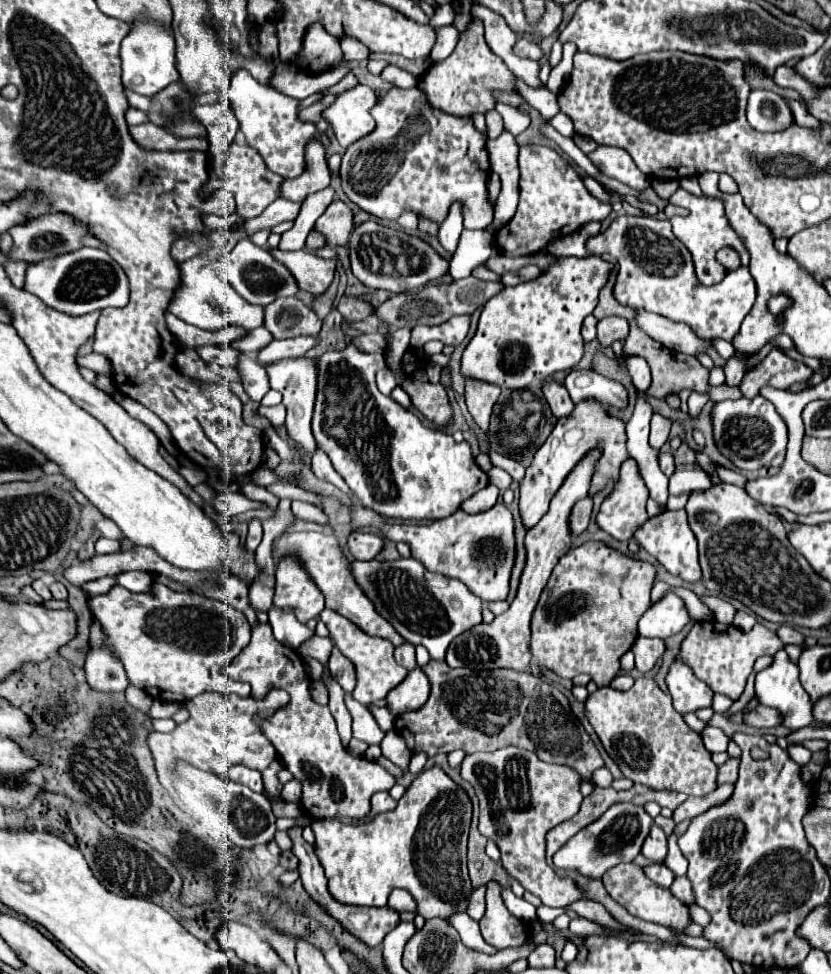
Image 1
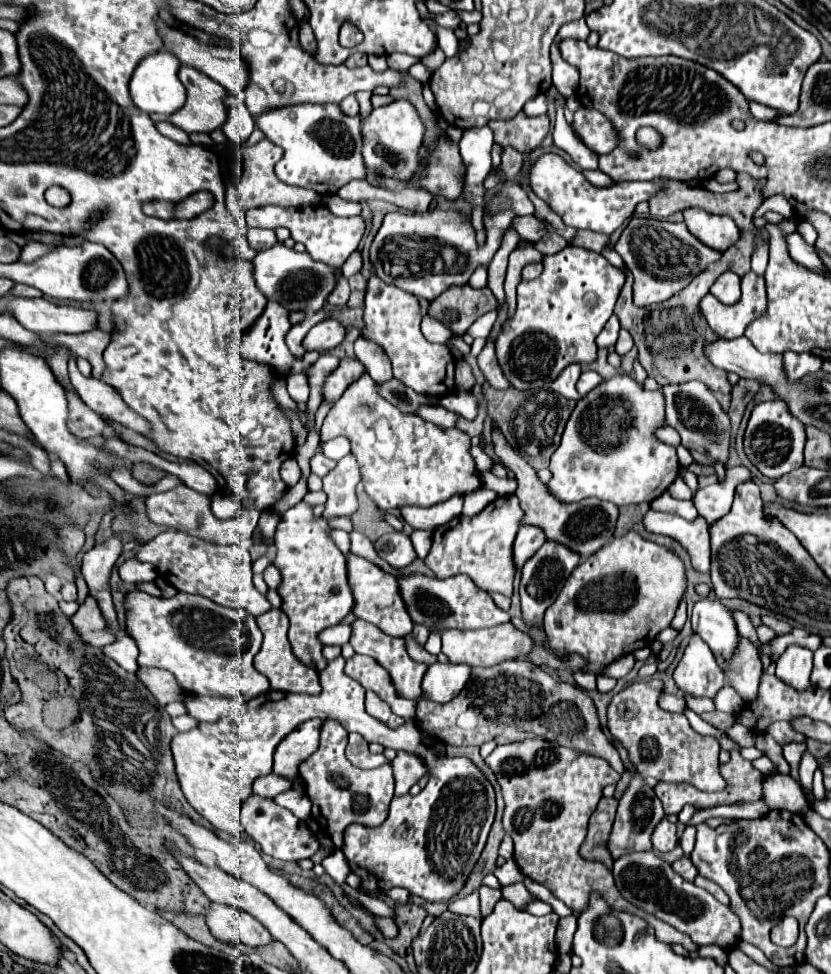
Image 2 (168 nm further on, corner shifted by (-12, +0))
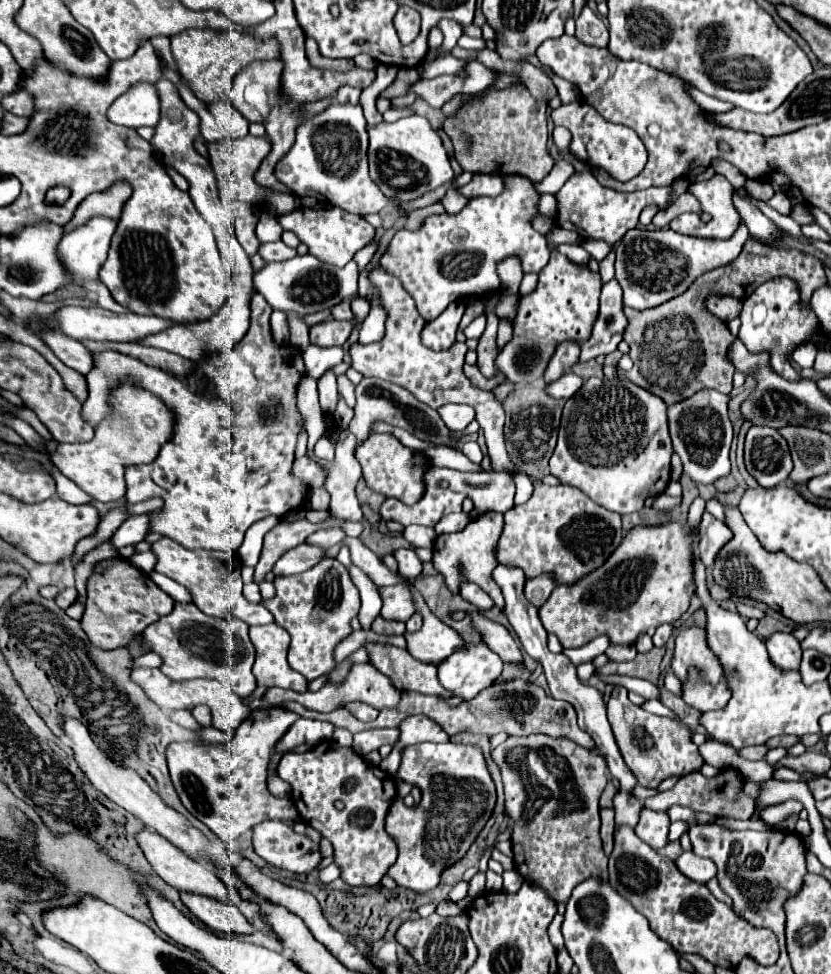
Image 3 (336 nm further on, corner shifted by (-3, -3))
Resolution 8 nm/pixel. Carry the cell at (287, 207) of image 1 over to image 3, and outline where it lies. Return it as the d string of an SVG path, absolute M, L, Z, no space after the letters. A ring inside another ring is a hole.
M276 241L271 243L262 243L260 249L258 249L258 255L264 259L264 261L284 261L284 259L290 259L294 257L294 251L282 241Z

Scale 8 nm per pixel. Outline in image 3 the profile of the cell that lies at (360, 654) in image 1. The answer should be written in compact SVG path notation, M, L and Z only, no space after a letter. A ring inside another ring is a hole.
M364 643L370 663L382 671L400 691L418 691L422 695L444 695L450 697L446 689L440 687L436 679L436 667L432 663L422 663L406 649L394 647L390 643Z

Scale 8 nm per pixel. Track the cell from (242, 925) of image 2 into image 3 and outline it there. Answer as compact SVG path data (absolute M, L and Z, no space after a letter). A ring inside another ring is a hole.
M180 893L182 903L212 931L228 931L234 935L252 935L254 927L248 919L232 905L224 901L216 901L202 895Z

